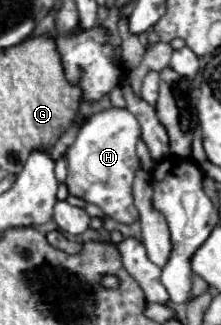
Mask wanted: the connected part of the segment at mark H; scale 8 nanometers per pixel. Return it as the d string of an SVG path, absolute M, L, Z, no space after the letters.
M105 109L89 117L89 121L79 129L75 143L67 149L67 189L71 195L85 199L103 209L103 213L123 225L137 221L139 213L133 203L133 177L139 169L139 159L135 145L139 141L141 129L127 109Z

